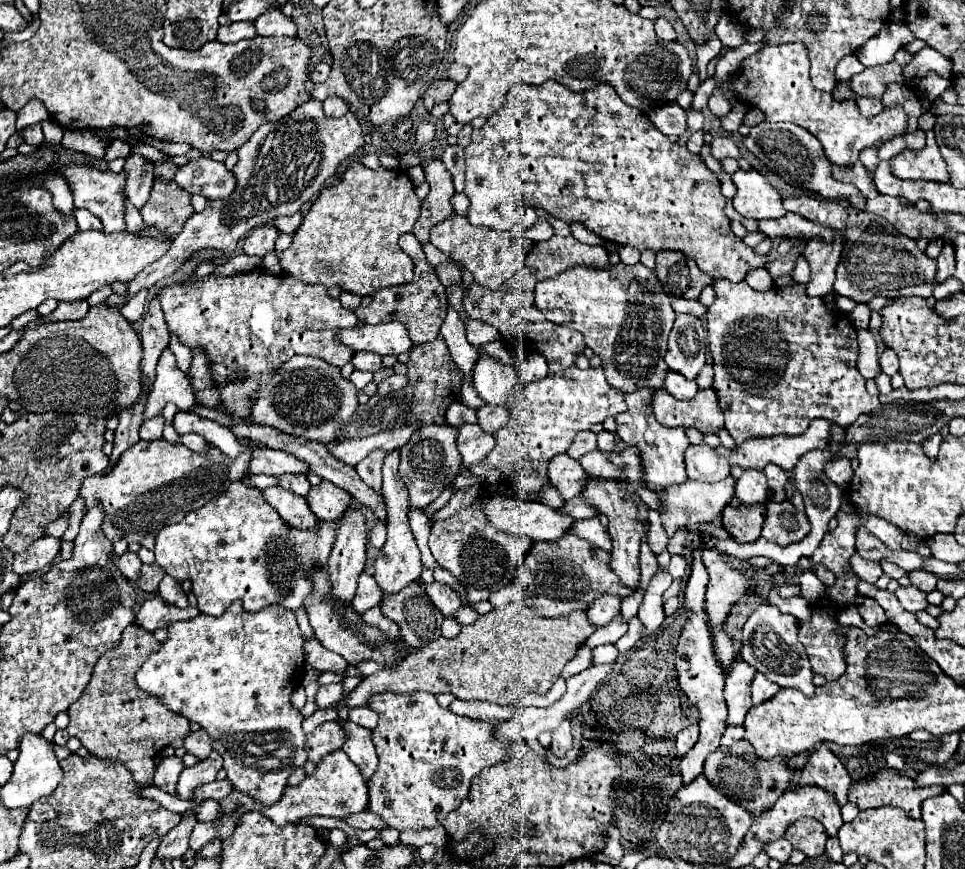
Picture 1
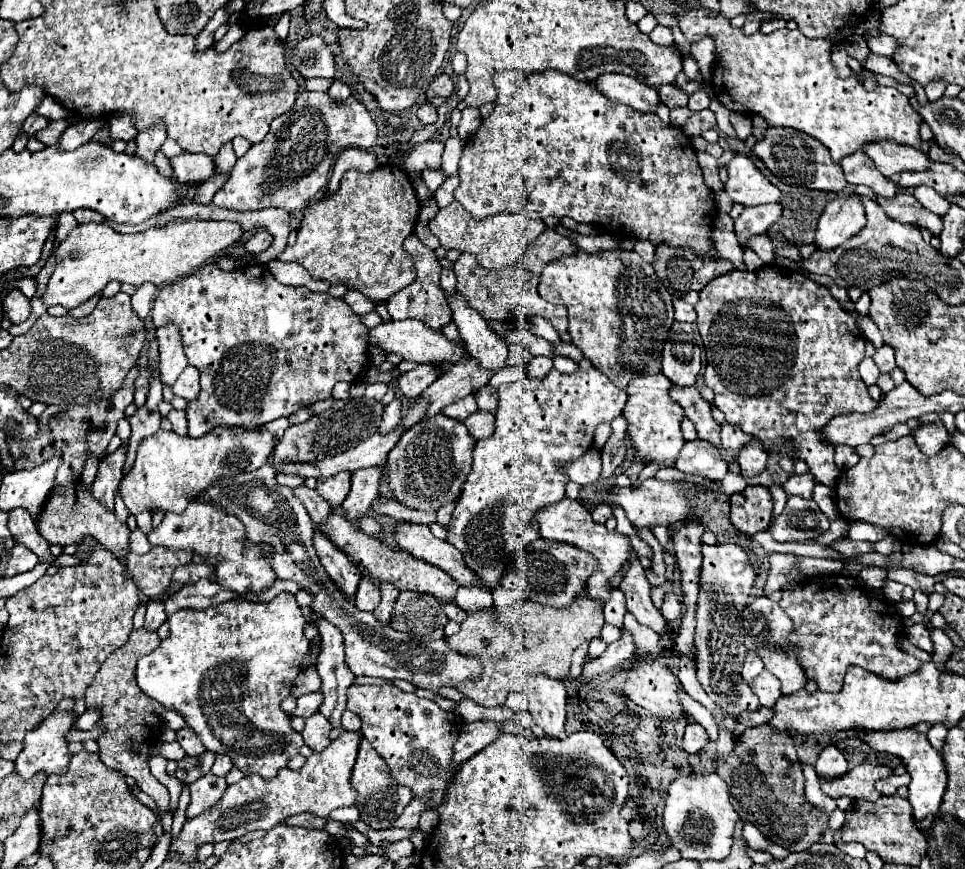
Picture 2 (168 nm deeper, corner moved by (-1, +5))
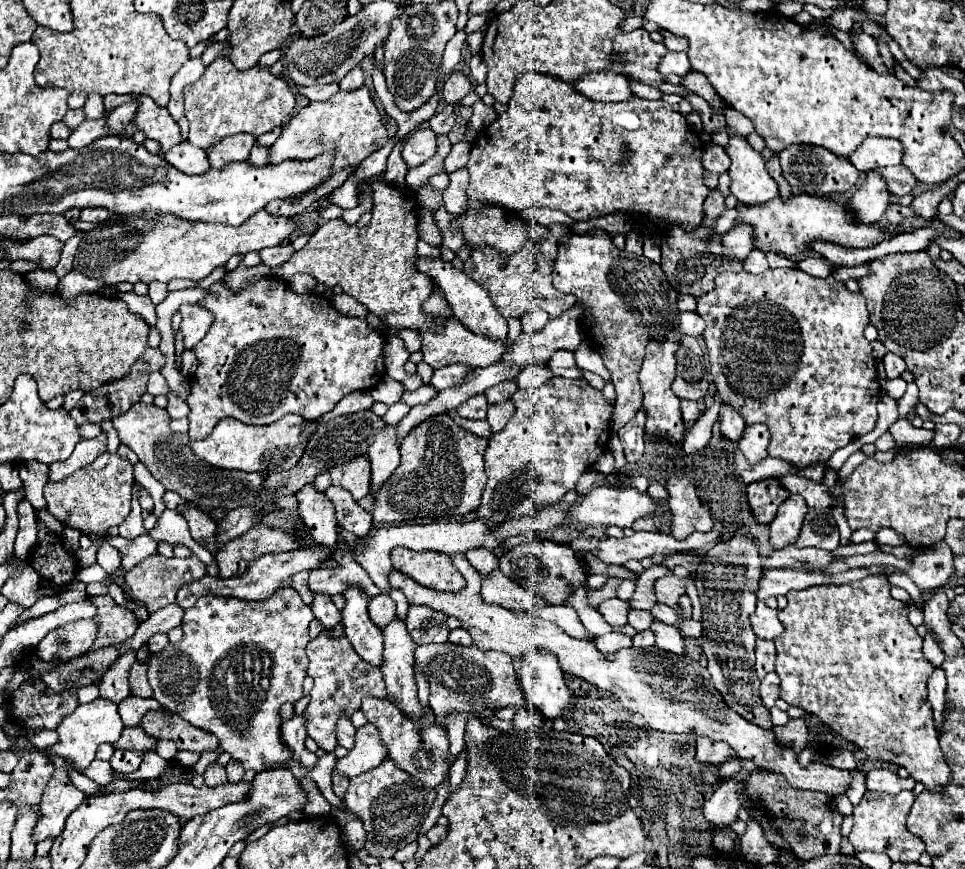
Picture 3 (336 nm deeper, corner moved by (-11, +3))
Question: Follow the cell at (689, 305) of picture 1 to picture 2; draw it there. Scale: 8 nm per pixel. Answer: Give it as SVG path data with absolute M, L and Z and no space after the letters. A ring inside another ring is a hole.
M675 298L673 300L673 306L675 306L675 318L681 320L681 322L695 322L697 320L697 312L691 304L687 304L685 300L681 298Z

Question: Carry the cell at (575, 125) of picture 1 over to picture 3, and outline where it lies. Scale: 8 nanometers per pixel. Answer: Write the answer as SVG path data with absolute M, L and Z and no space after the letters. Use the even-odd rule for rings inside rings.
M525 72L525 74L517 76L515 96L509 100L509 110L503 112L501 118L497 118L491 126L481 130L473 142L471 156L467 162L467 170L471 174L467 196L471 200L489 202L499 208L509 208L509 210L517 210L517 212L533 208L533 206L553 208L553 210L565 212L573 220L591 220L591 218L599 218L599 216L623 210L623 212L631 214L651 234L661 232L667 224L683 224L689 230L693 230L695 224L699 224L703 220L703 202L709 194L709 188L703 184L703 166L701 164L703 149L701 147L703 147L701 138L695 136L695 132L689 128L687 120L679 112L673 112L673 108L663 100L641 100L641 98L633 96L631 100L623 100L623 102L593 102L593 100L587 100L587 98L575 94L571 84L567 84L567 82L561 82L557 78L543 76L537 72Z

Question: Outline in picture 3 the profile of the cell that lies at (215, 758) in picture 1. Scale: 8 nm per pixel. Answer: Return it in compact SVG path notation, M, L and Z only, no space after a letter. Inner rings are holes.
M231 760L231 762L229 762L225 768L227 768L227 780L229 780L229 782L239 782L239 780L243 780L245 770L243 770L241 762Z

